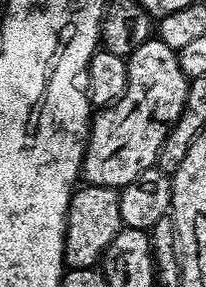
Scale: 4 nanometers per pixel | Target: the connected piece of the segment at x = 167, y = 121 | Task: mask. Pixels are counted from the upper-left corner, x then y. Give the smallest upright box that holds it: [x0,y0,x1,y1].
[82,35,190,190]

